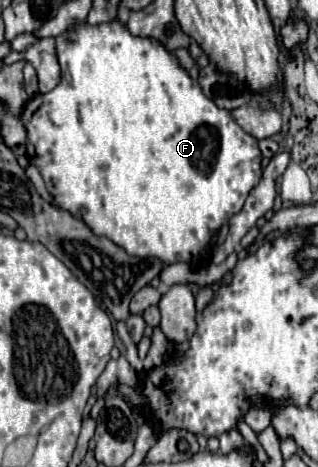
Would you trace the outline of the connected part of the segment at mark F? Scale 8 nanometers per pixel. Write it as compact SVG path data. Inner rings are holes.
M113 19L109 23L101 25L89 25L89 23L77 23L71 31L61 33L55 37L55 57L61 67L61 81L59 85L45 93L31 99L23 109L23 123L27 127L27 157L29 161L41 171L45 185L57 205L65 211L69 211L73 217L83 219L95 235L105 235L119 247L123 247L129 255L137 257L157 257L163 263L171 265L177 261L191 261L199 257L209 241L211 235L229 221L231 215L239 213L247 195L261 179L261 151L257 147L257 139L253 135L241 131L237 121L231 117L231 111L219 109L205 93L201 91L201 85L189 77L189 73L179 65L175 53L165 51L161 43L153 43L153 39L137 39L135 35L129 35L127 27Z

